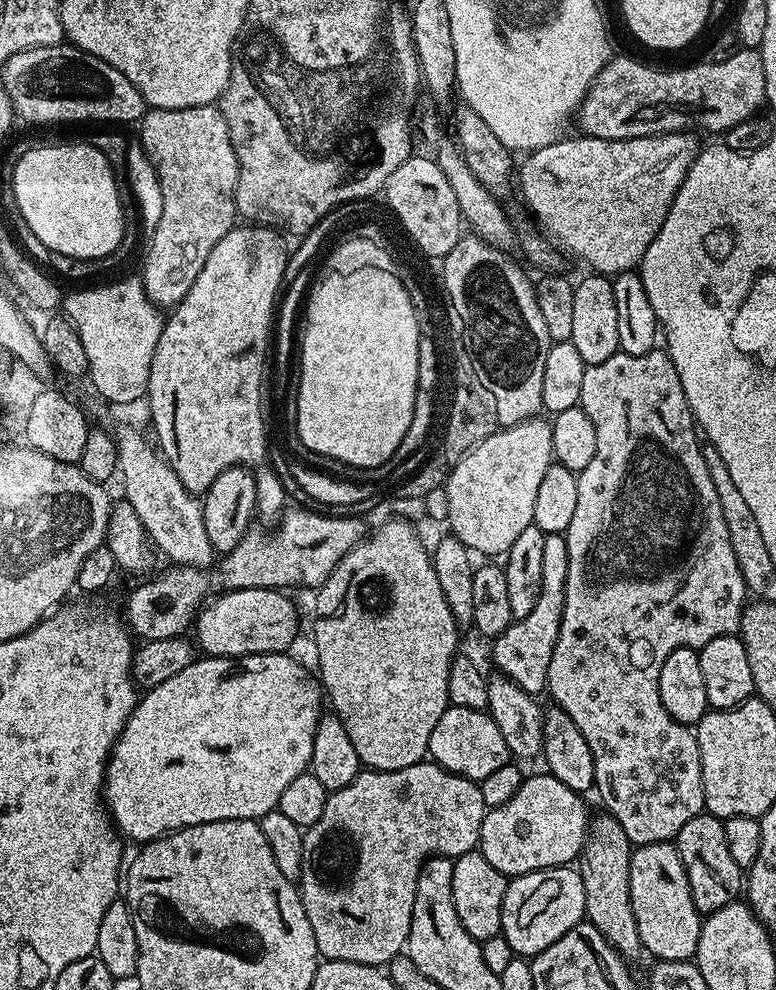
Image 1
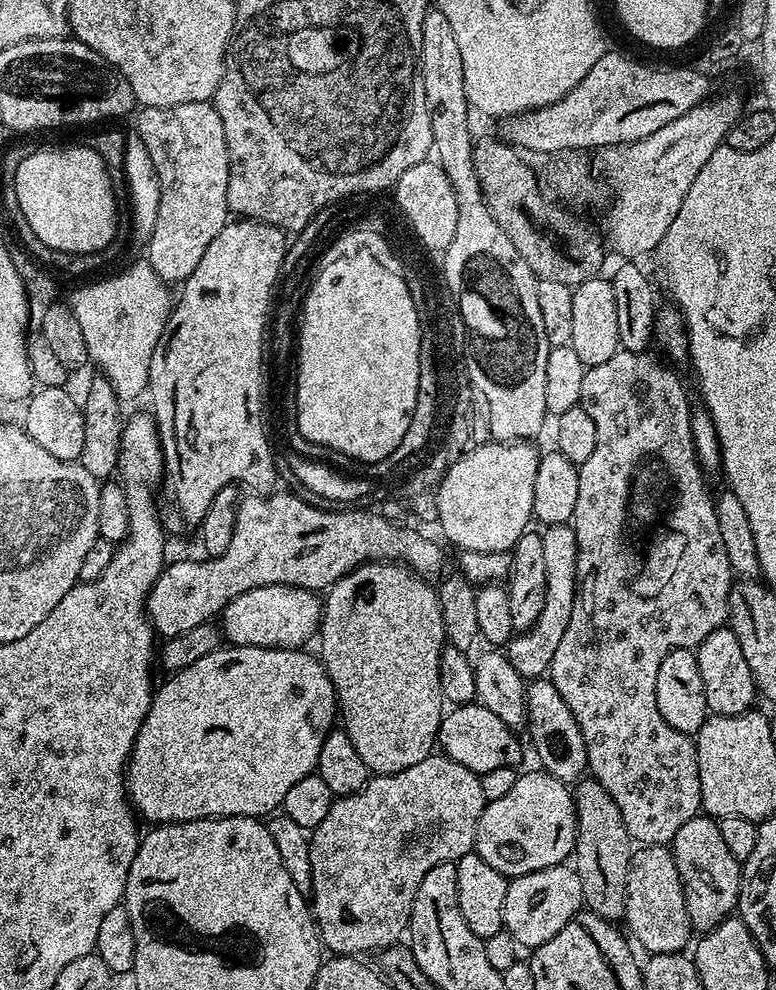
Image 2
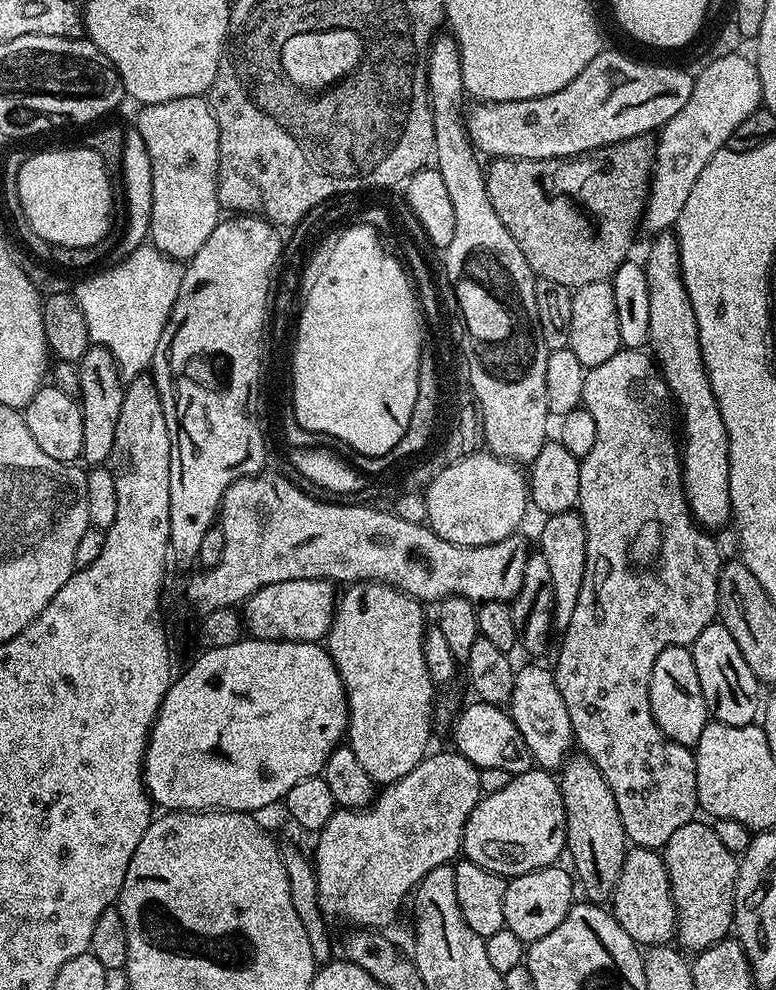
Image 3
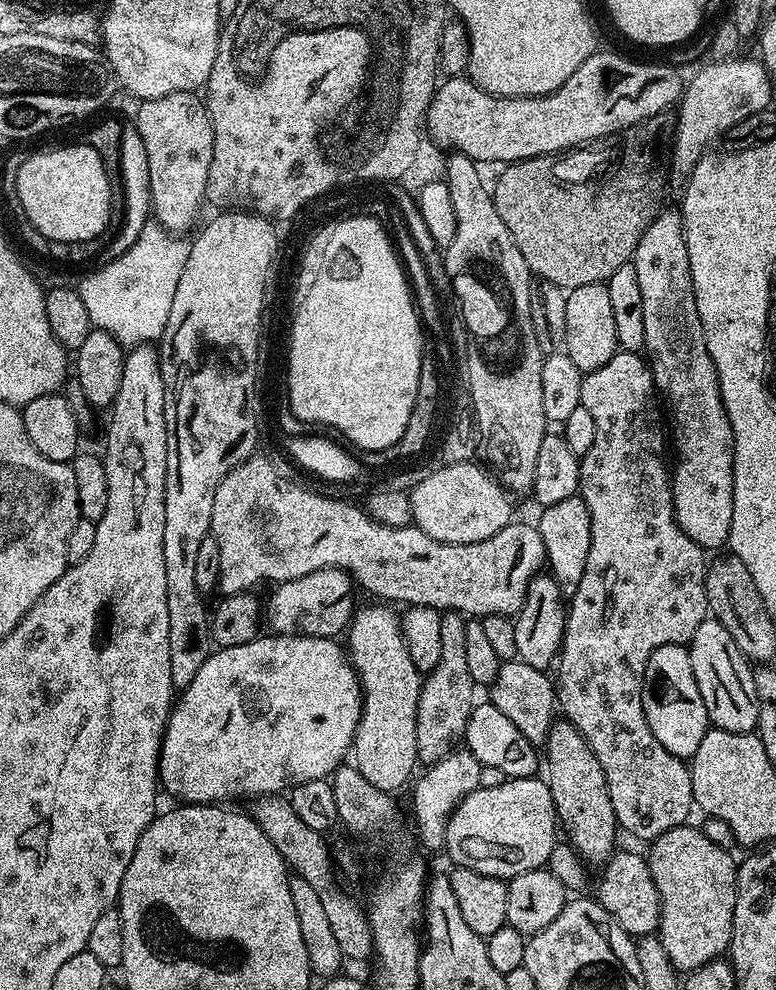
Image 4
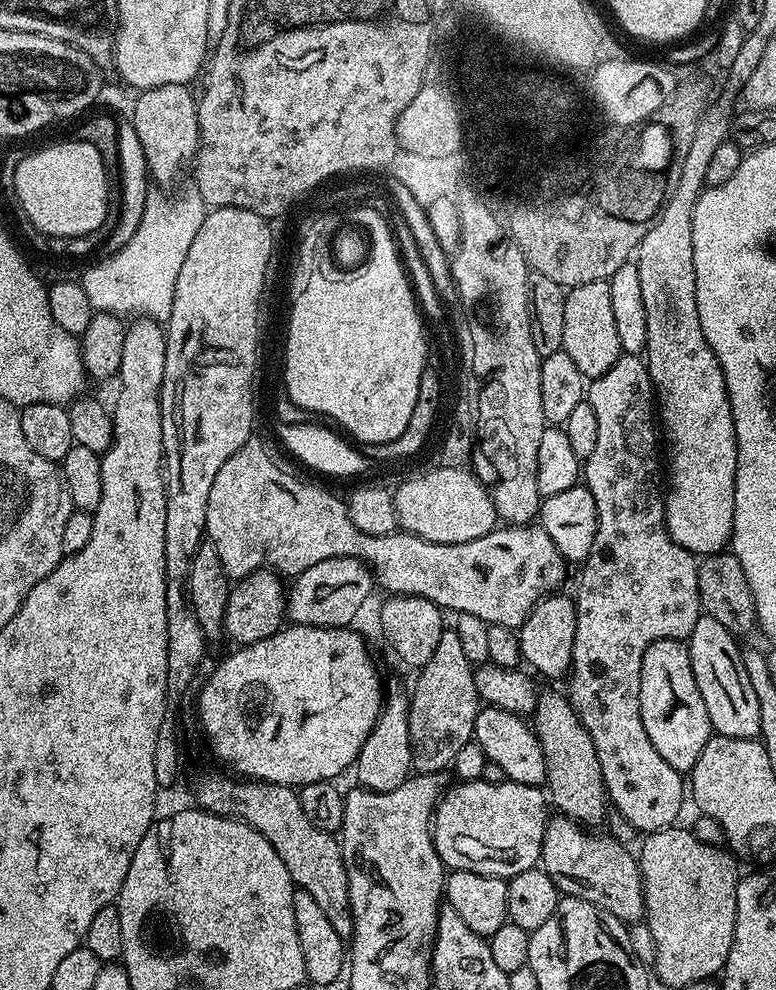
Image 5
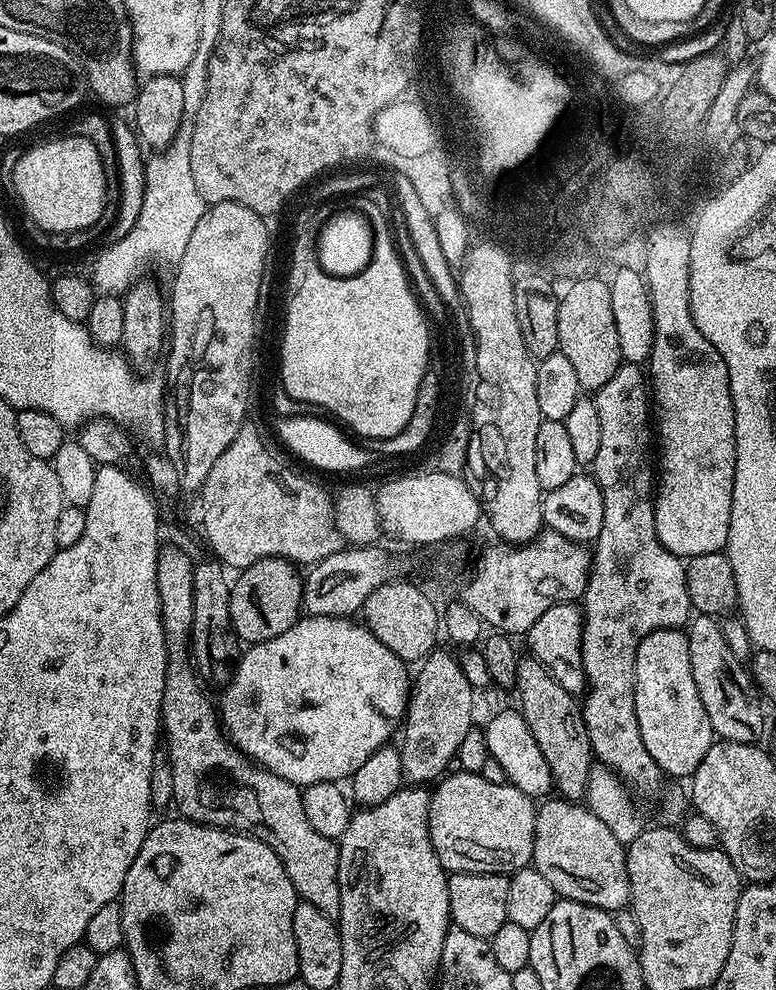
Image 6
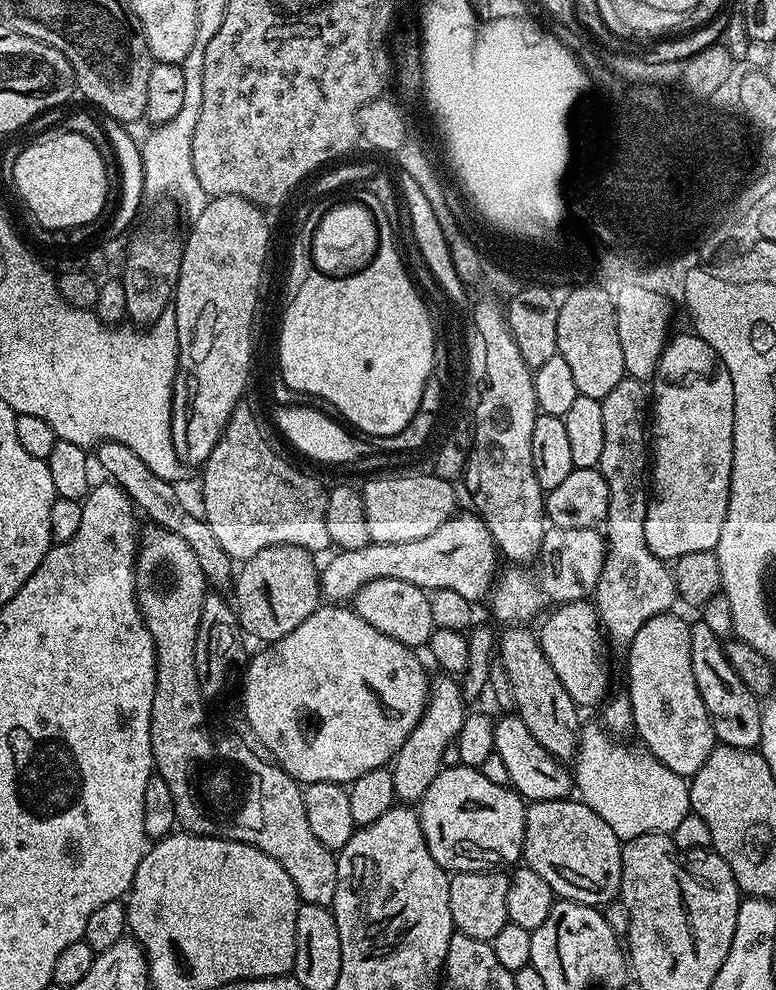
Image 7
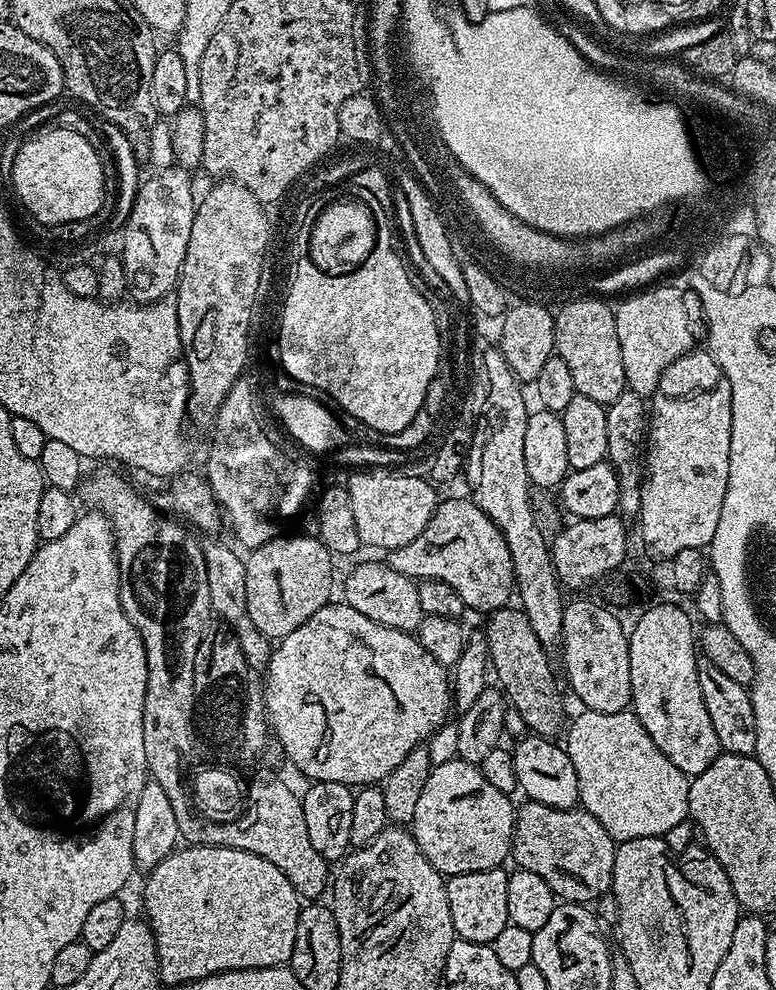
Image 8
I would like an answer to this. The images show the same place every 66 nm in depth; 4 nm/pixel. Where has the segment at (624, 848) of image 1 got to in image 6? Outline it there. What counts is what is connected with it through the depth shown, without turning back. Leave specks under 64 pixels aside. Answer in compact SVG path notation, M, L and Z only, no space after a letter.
M534 658L521 659L516 671L514 692L520 695L518 711L524 715L526 726L530 726L534 742L538 742L542 754L546 754L555 791L565 800L583 801L588 794L588 779L594 757L581 701L562 690L562 686L558 686L555 678Z

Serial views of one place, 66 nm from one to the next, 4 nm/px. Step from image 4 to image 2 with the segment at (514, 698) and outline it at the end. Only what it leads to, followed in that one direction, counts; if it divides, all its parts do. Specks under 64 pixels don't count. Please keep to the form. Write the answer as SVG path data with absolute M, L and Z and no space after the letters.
M536 678L527 685L526 710L526 733L532 739L532 748L540 759L539 767L569 786L585 779L588 772L586 738L582 738L578 718L570 714L570 706L566 706L566 701L562 699L562 694L558 694L551 679Z

